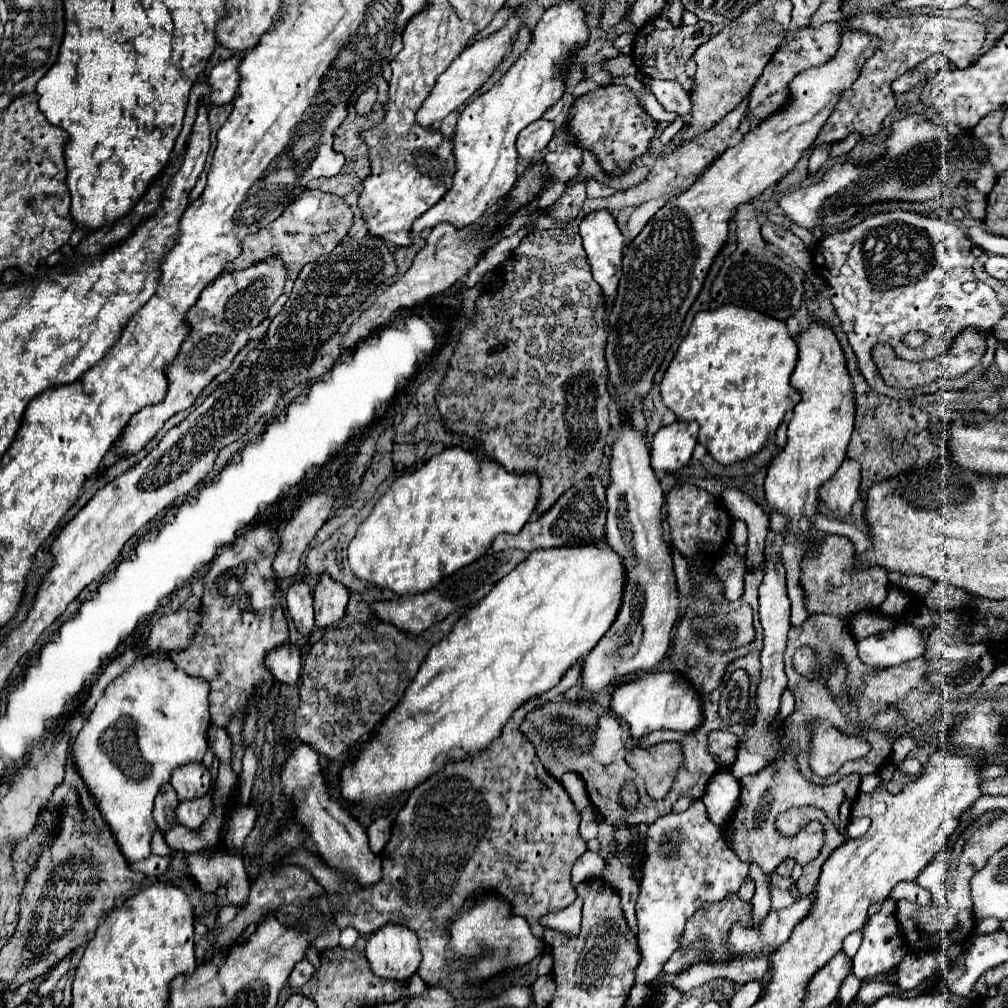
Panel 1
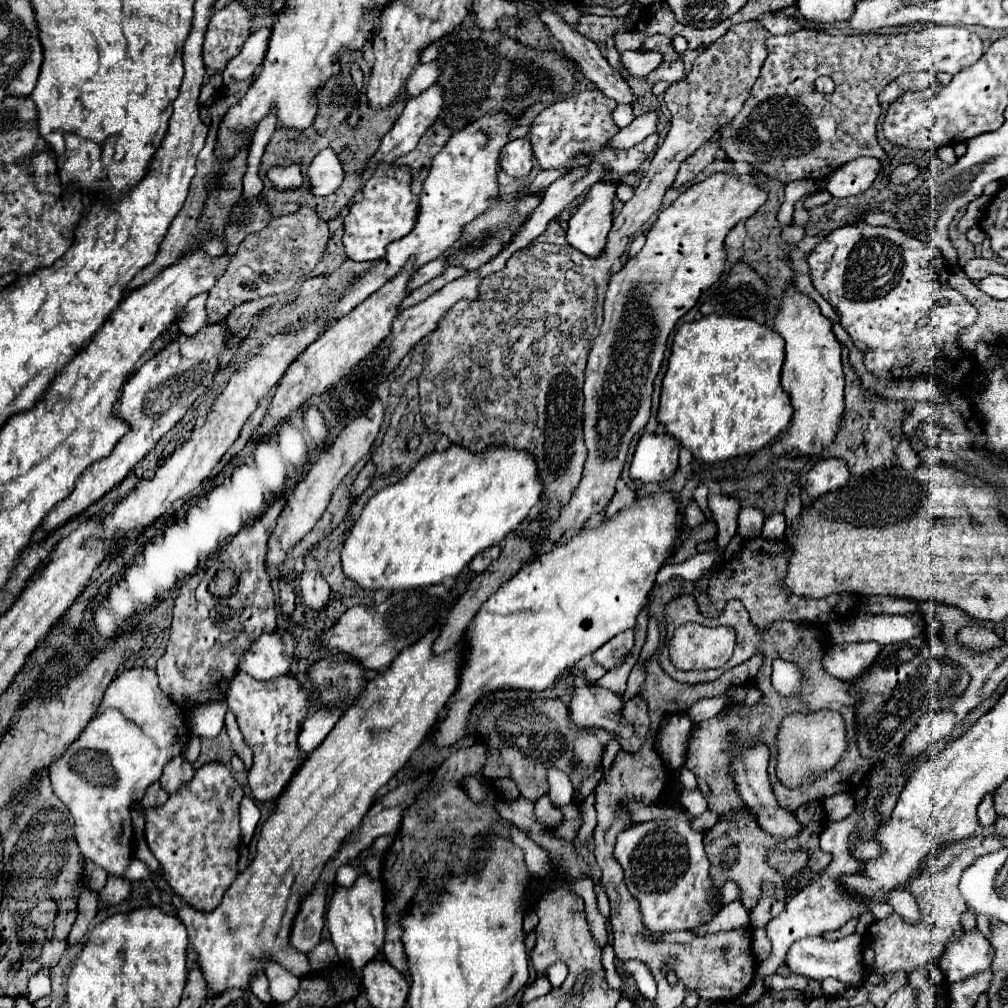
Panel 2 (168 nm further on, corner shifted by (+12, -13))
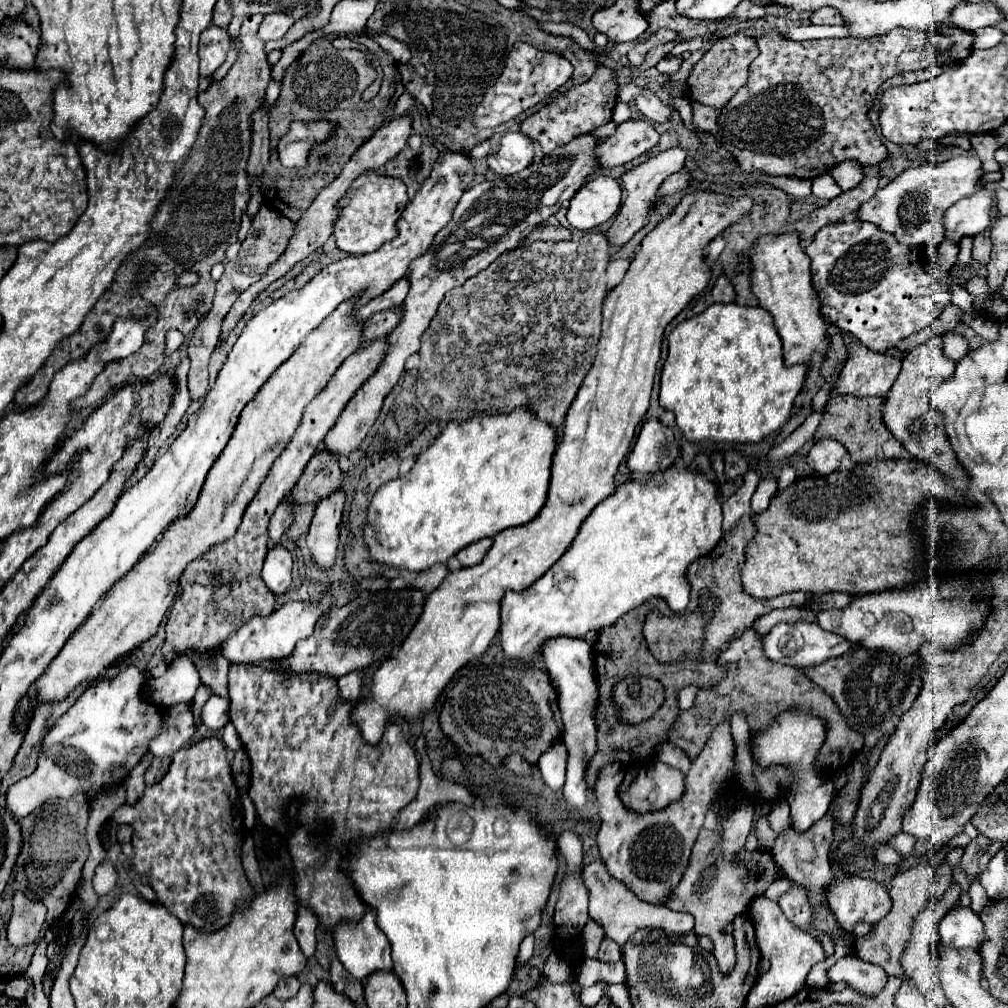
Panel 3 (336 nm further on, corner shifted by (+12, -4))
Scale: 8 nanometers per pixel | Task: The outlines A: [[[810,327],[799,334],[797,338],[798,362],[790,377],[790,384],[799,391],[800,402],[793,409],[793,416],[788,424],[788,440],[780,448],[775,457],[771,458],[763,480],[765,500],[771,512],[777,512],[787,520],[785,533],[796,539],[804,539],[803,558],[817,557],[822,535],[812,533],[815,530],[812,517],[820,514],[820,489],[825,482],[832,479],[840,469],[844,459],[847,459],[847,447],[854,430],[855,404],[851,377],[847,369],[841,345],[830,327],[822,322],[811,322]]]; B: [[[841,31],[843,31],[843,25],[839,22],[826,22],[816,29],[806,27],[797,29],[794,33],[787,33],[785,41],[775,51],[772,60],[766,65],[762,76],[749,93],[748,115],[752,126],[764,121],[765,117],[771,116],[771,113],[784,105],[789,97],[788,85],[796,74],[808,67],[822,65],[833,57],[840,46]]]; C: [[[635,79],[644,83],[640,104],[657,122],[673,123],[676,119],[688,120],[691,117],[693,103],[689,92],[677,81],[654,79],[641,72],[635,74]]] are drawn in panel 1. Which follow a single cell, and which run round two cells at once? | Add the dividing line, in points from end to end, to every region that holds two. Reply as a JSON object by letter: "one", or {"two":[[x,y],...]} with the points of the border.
{"A":"one","B":"one","C":{"two":[[644,86],[646,85],[649,88],[653,96],[668,111],[673,111],[679,117]]}}

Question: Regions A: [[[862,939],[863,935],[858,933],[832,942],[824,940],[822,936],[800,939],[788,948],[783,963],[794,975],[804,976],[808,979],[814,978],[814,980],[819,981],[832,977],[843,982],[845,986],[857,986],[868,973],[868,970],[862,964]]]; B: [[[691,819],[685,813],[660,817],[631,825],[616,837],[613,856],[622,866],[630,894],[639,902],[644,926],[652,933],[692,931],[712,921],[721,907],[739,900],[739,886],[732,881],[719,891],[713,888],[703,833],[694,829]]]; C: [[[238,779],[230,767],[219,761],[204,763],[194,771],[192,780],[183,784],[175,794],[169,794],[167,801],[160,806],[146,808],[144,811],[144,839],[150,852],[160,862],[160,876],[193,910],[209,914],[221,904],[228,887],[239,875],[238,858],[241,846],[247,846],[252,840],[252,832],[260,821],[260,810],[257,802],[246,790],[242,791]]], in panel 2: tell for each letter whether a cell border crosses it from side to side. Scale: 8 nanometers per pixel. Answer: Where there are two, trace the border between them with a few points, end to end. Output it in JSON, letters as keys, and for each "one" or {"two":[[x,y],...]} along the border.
{"A":"one","B":"one","C":{"two":[[246,792],[238,806],[241,845]]}}

